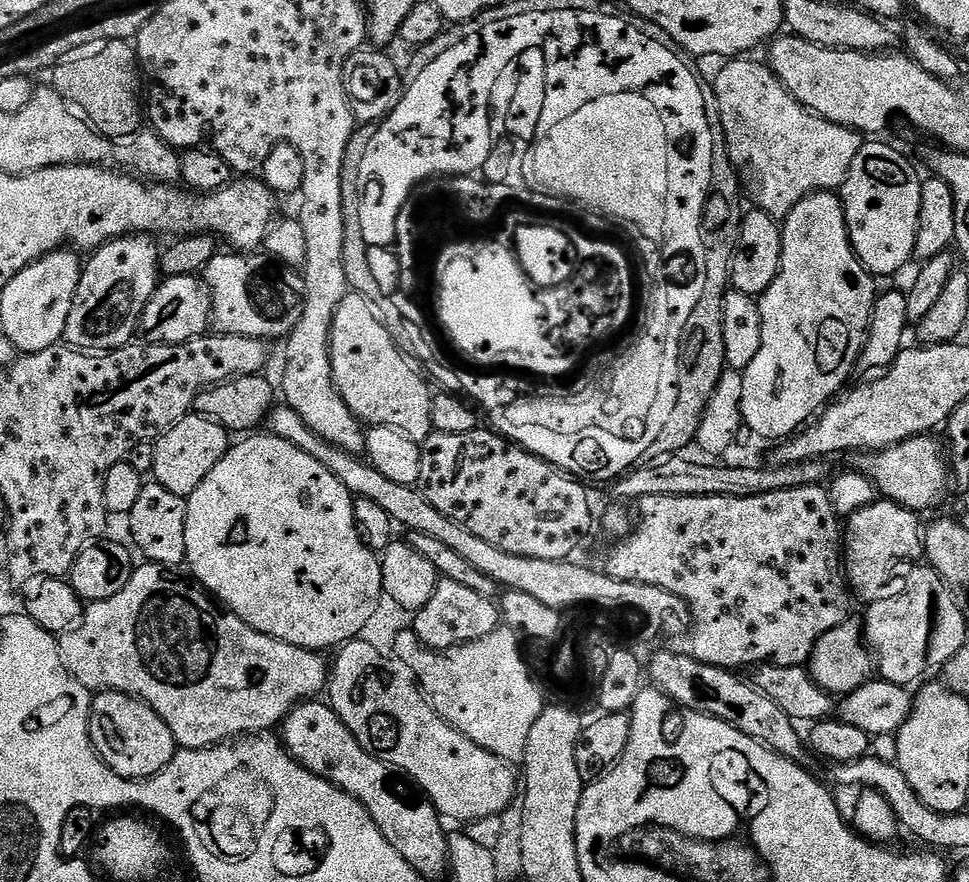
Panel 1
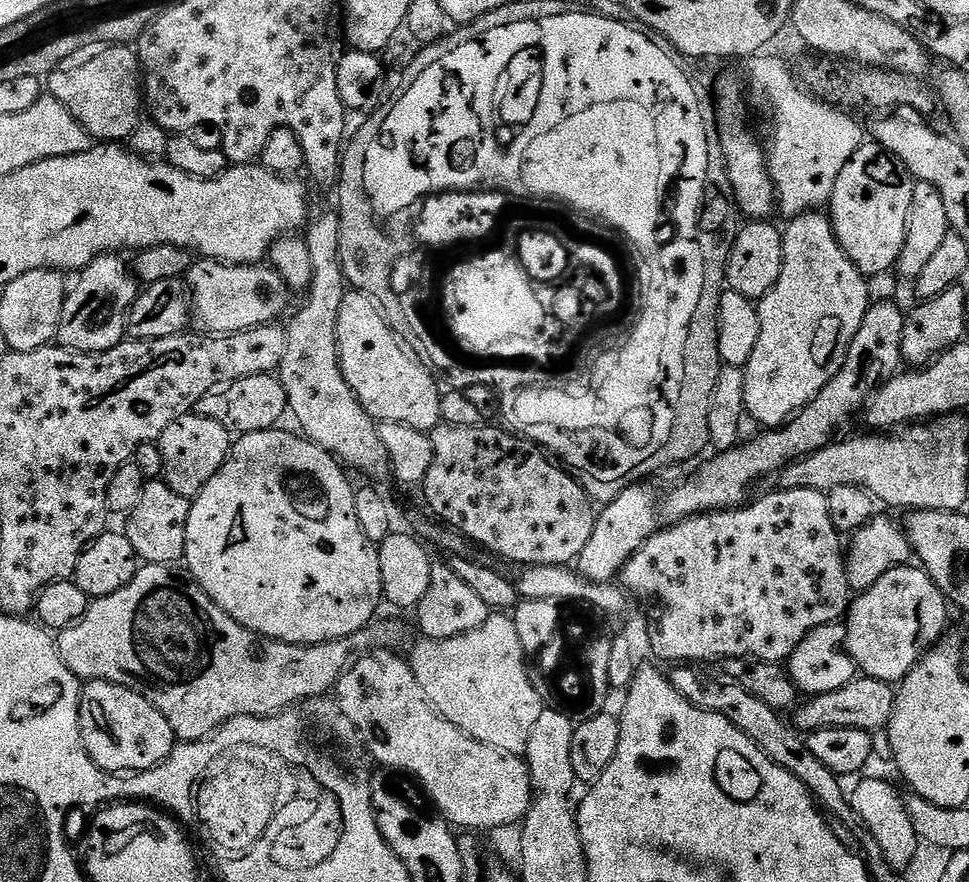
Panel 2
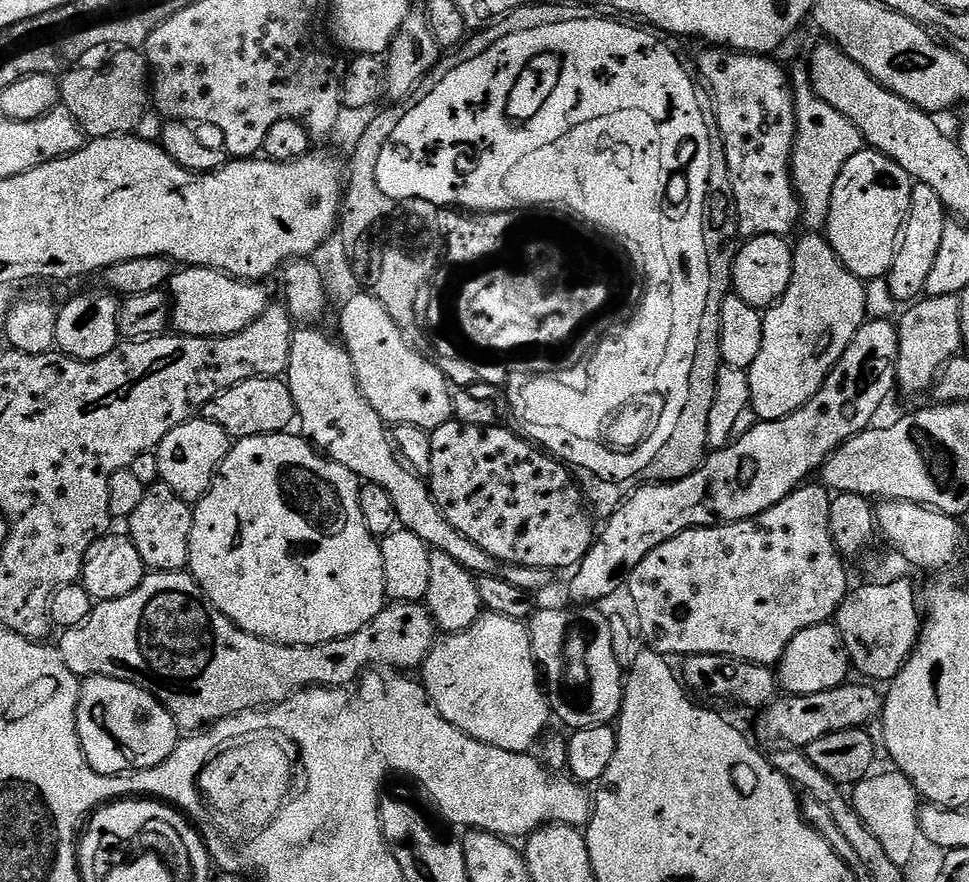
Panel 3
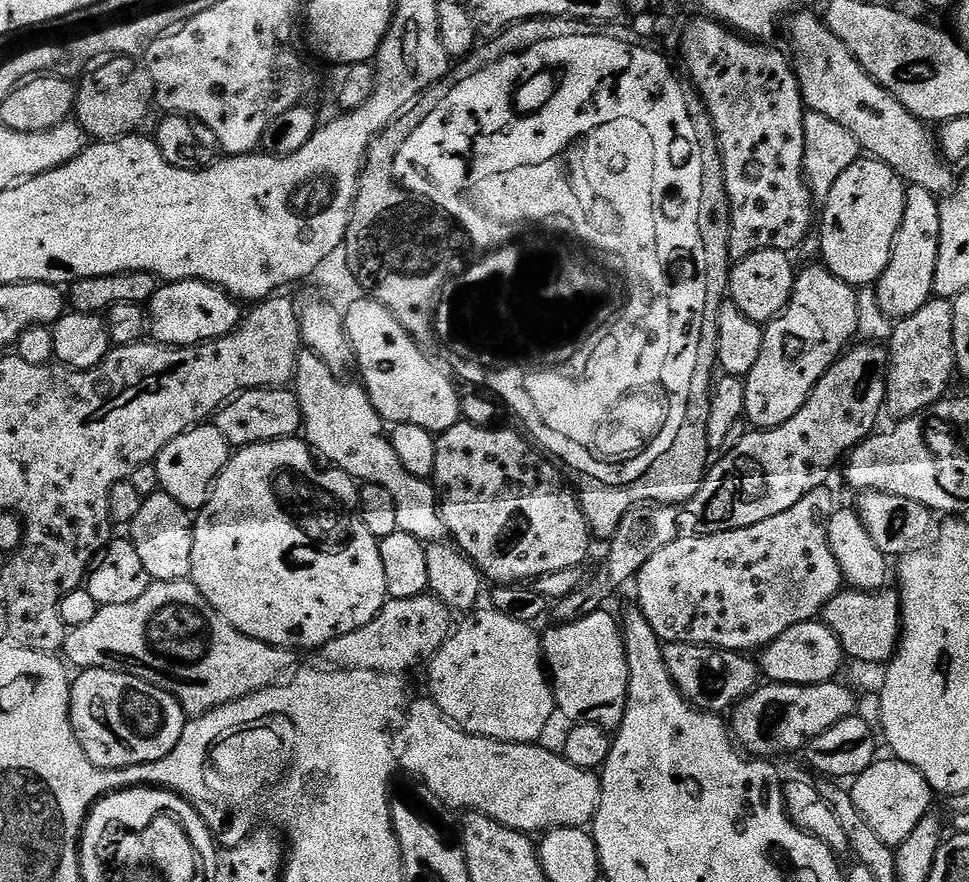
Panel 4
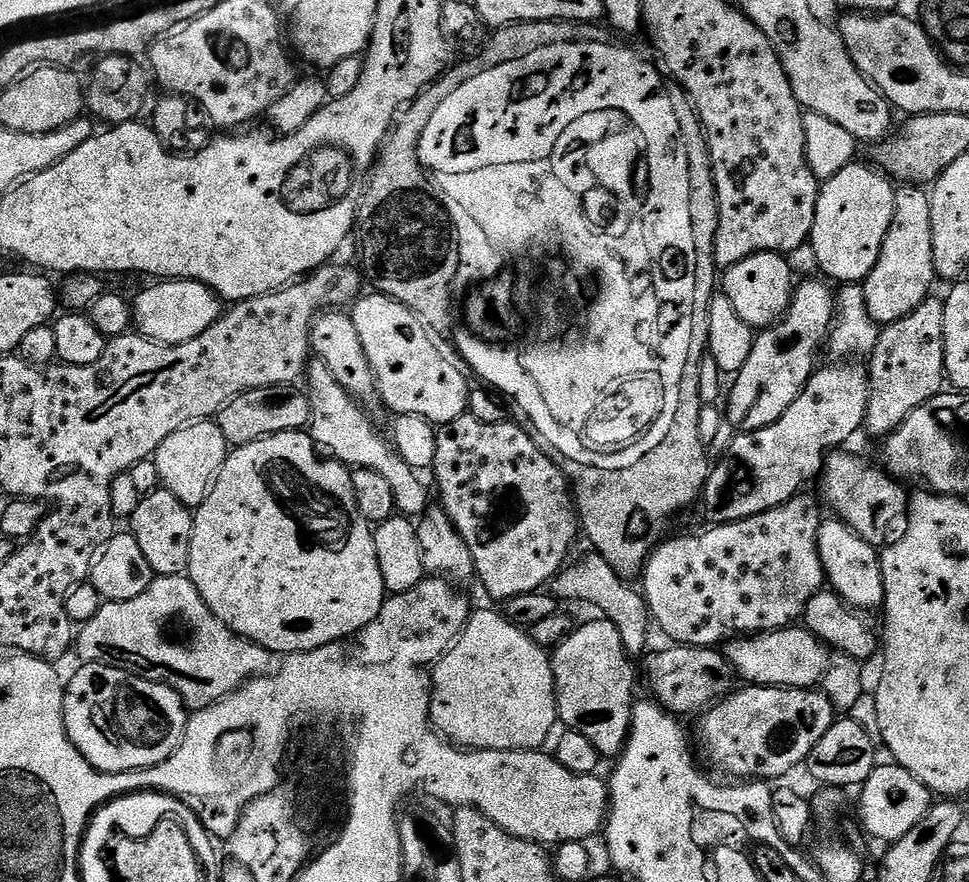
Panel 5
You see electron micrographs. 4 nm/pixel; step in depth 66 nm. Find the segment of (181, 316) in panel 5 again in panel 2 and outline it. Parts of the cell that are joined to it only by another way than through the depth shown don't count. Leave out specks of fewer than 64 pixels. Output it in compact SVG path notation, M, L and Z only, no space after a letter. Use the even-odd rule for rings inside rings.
M203 258L197 259L193 263L186 275L186 287L190 297L190 320L193 325L197 324L201 333L209 336L231 336L233 332L248 332L252 328L261 328L267 324L275 324L281 318L280 315L288 308L288 299L290 299L290 293L286 282L279 274L277 274L275 268L271 266L245 266L242 264L219 264L216 260L205 260Z

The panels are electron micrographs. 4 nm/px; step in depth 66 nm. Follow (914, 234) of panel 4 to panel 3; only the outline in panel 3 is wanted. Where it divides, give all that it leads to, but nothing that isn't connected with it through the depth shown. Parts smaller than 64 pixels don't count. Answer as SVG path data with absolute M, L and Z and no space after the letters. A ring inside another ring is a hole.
M913 183L908 217L904 220L900 243L896 245L896 257L886 277L890 294L894 294L897 302L915 301L924 292L926 278L930 278L930 270L934 270L934 258L938 258L938 246L942 246L944 228L940 225L940 211L944 208L942 198L938 198L930 186Z

